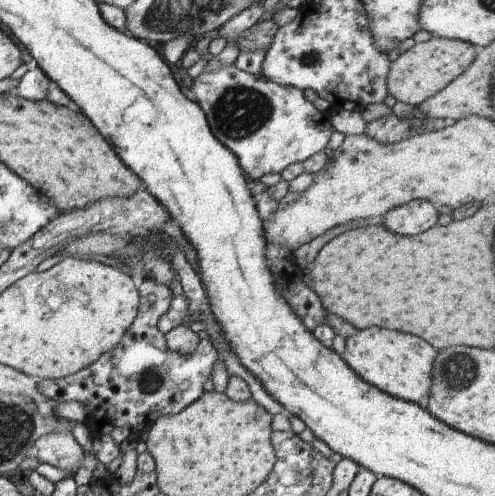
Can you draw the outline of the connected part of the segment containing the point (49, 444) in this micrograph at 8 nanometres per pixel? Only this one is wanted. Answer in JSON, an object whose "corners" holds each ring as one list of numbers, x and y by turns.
{"corners":[[57,429,36,440,26,457,77,472,83,464,84,450,70,431]]}

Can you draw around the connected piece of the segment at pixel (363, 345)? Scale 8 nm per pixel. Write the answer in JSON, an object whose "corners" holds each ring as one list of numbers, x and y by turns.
{"corners":[[368,328,346,339,346,350,342,358,367,384,389,396,419,404,426,409,428,392,432,386,432,380,430,380,432,364,436,360,436,354,438,350,434,346,430,346,426,340,420,340,412,334,402,334,396,330,382,330,382,328]]}

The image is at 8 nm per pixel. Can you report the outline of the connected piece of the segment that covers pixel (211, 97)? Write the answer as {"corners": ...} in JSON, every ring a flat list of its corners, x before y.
{"corners":[[236,65,224,66,214,72,203,70,198,78,193,79,189,91,196,96,196,102,202,107,213,135,236,156,243,172,256,180,264,174,280,174,290,164,302,163,312,154,322,152,333,131,331,119,304,97,303,90,280,86,266,80,262,74,252,76,236,68]]}

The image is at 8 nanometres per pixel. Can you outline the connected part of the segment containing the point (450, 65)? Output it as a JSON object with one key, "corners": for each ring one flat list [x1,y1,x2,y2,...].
{"corners":[[437,37,428,42,420,42,391,64,388,73,388,91,396,100,412,104,416,108,464,73,472,65,479,50,476,46,463,41]]}

